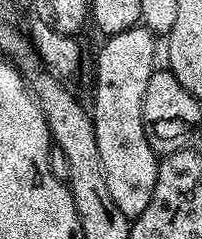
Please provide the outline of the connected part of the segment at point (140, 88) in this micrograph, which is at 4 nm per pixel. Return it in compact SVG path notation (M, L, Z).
M138 24L104 39L97 54L97 79L93 82L93 131L99 148L99 160L103 164L103 176L107 180L107 192L115 200L119 212L130 220L141 215L143 208L151 204L151 192L155 192L159 155L151 148L143 128L143 92L147 92L147 80L155 69L153 63L154 35Z

